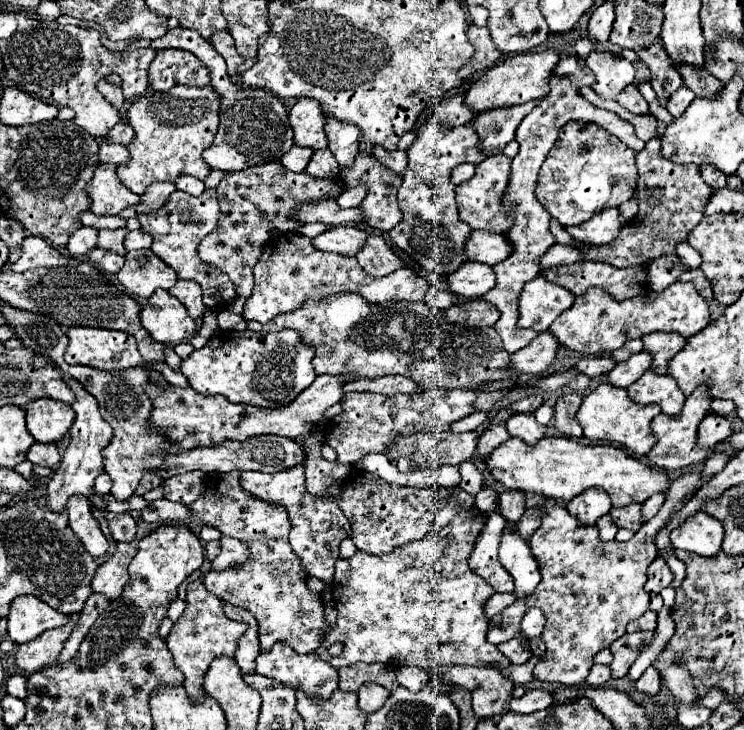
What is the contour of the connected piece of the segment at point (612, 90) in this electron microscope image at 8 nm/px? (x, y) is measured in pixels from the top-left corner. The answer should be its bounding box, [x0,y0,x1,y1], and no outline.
[585,51,635,99]

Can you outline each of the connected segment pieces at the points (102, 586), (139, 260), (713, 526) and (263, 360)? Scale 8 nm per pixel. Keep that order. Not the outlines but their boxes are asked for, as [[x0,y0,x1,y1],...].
[[91,543,135,599],[117,249,177,299],[669,513,723,557],[179,329,315,409]]

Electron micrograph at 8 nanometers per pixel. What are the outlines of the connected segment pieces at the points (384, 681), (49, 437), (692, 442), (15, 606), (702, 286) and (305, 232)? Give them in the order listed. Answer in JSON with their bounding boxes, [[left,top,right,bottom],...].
[[339,663,397,693],[23,399,75,443],[647,385,713,471],[9,595,69,643],[681,269,713,299],[299,223,327,239]]

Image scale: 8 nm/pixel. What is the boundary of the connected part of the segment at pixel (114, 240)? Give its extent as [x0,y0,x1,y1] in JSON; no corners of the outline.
[99,227,129,253]

